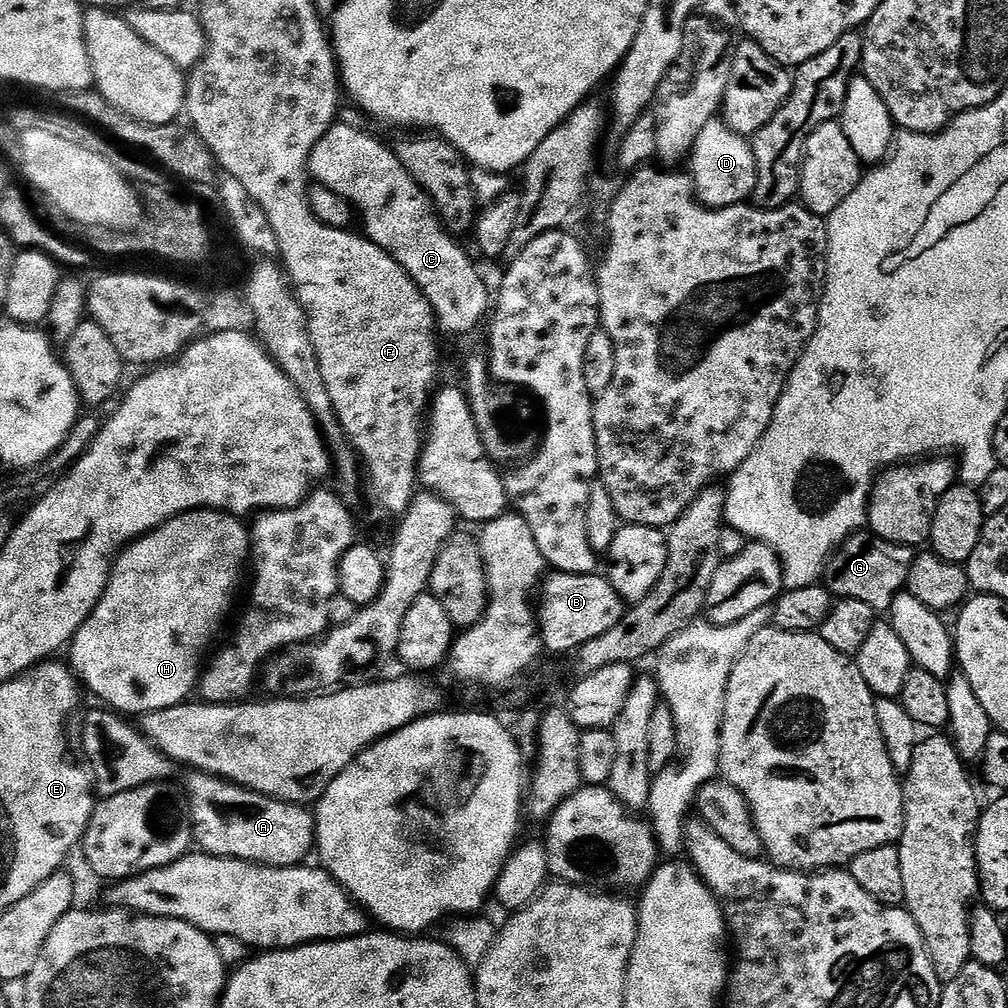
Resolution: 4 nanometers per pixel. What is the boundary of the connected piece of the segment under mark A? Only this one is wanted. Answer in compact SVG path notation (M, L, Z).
M195 770L182 784L188 815L192 817L192 838L201 853L265 864L267 868L294 868L305 863L316 847L316 818L303 804L291 804L251 792L231 780Z

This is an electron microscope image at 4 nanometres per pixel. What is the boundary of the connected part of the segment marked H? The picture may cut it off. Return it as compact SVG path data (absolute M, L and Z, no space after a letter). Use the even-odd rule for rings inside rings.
M201 508L199 512L184 512L173 520L166 521L162 526L153 528L146 535L133 540L117 555L112 572L108 576L108 585L98 602L98 606L86 618L86 622L72 637L70 653L70 667L76 673L81 685L88 688L100 700L105 700L109 709L132 718L145 716L154 710L166 710L170 706L178 706L189 699L191 692L195 693L198 681L202 675L202 661L205 659L204 651L212 644L212 639L220 632L220 620L228 616L232 603L236 600L236 591L240 588L240 575L250 564L250 528L241 517L232 516L228 512L217 512L210 508Z

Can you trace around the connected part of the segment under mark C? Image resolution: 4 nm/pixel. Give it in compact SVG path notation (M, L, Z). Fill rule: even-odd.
M337 122L308 159L311 179L348 201L364 223L363 235L390 254L430 302L441 333L468 336L490 312L488 288L457 237L440 222L431 200L410 178L395 151L368 132Z

